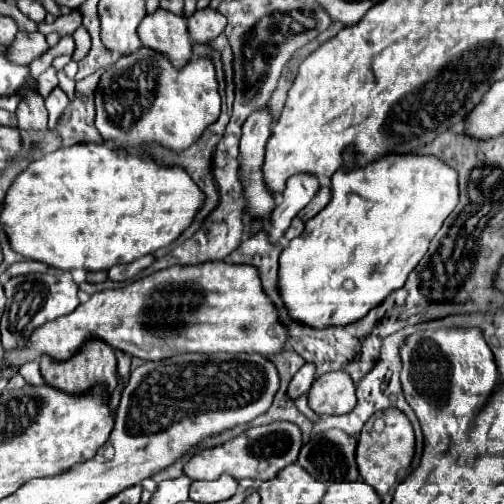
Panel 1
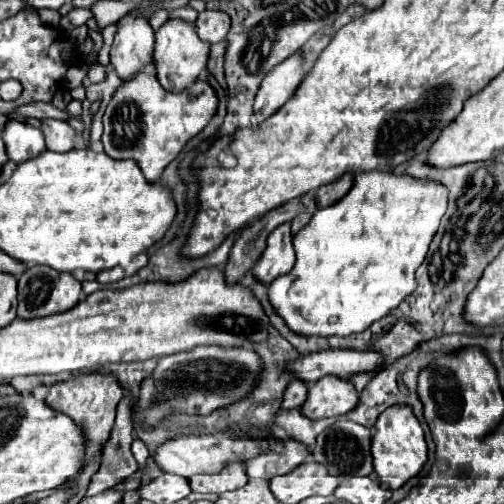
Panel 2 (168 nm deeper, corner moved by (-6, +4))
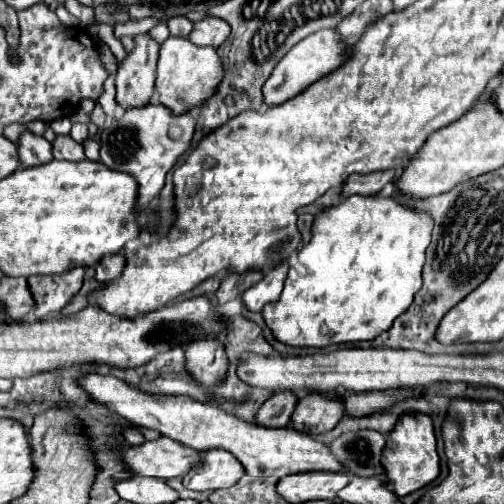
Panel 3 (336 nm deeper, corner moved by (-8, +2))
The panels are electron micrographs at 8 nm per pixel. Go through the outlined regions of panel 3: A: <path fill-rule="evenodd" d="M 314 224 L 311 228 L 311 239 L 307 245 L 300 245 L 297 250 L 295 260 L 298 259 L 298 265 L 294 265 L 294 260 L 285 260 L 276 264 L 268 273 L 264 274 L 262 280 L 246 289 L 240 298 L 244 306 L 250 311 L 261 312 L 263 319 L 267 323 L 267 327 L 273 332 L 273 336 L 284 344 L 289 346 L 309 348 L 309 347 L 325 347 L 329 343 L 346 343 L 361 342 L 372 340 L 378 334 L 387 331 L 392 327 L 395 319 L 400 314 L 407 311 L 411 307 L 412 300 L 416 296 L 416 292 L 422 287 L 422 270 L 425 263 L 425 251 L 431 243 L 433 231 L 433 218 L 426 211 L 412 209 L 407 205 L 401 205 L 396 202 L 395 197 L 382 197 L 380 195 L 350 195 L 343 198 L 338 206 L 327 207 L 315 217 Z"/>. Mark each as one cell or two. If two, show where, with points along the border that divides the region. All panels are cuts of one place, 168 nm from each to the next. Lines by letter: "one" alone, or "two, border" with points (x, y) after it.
A: two, border (290, 261), (281, 292), (274, 301), (268, 302), (261, 311)

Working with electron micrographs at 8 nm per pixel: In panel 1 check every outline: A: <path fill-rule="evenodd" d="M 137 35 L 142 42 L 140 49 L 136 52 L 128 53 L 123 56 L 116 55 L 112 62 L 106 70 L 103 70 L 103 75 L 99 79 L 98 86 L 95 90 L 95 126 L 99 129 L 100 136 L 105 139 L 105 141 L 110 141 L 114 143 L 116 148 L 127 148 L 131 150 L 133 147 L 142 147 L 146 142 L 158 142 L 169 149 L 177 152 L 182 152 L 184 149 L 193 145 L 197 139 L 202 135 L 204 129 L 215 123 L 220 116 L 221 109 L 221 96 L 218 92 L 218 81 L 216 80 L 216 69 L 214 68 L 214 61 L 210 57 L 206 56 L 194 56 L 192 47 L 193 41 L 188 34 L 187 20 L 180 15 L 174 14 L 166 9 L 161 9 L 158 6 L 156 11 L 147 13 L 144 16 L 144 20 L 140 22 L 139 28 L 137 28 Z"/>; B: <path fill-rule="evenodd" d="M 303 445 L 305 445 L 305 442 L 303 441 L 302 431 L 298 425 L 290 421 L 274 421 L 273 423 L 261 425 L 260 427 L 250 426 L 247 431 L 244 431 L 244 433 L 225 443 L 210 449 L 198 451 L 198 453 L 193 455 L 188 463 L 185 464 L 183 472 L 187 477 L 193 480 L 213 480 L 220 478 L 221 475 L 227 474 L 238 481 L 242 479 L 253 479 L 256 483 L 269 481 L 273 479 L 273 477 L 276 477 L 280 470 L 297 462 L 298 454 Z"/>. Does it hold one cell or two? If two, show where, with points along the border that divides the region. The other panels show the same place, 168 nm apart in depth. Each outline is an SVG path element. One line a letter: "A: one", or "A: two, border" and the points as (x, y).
A: two, border (143, 46), (148, 46), (163, 53), (177, 67), (183, 65), (193, 56)
B: one

